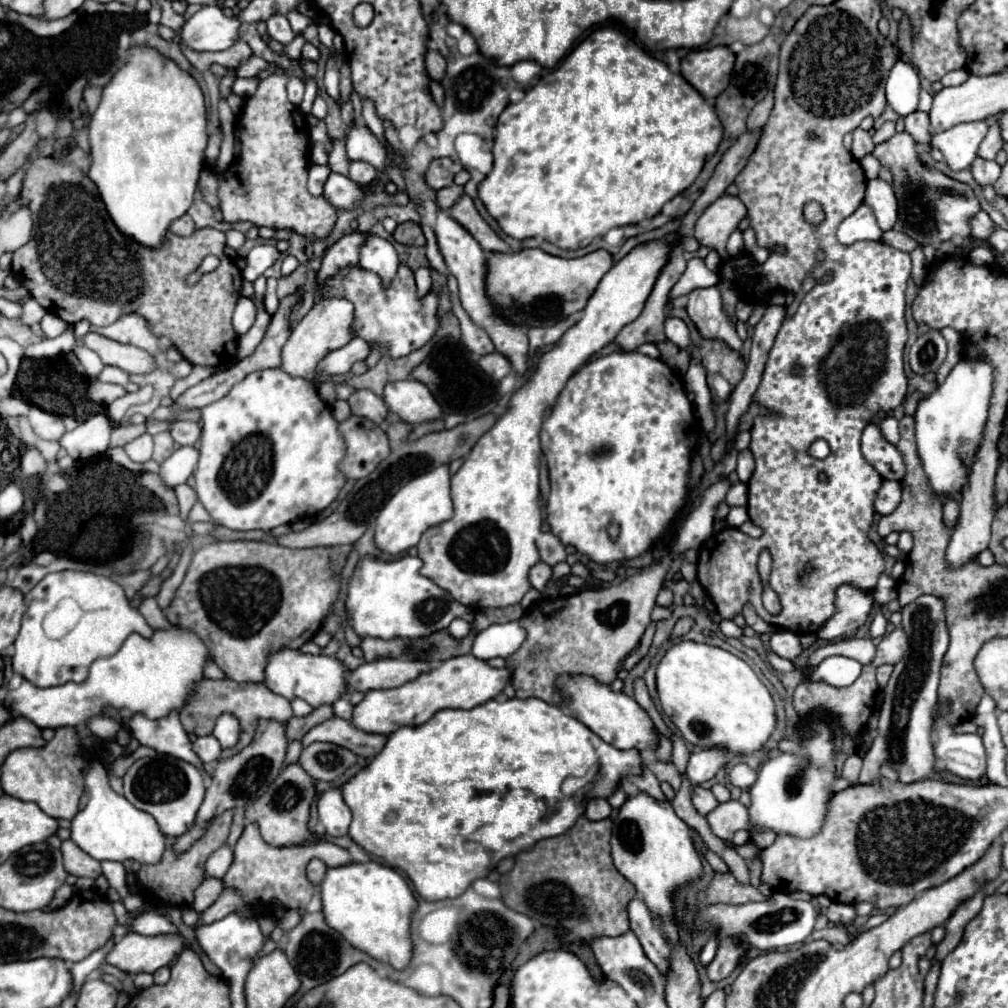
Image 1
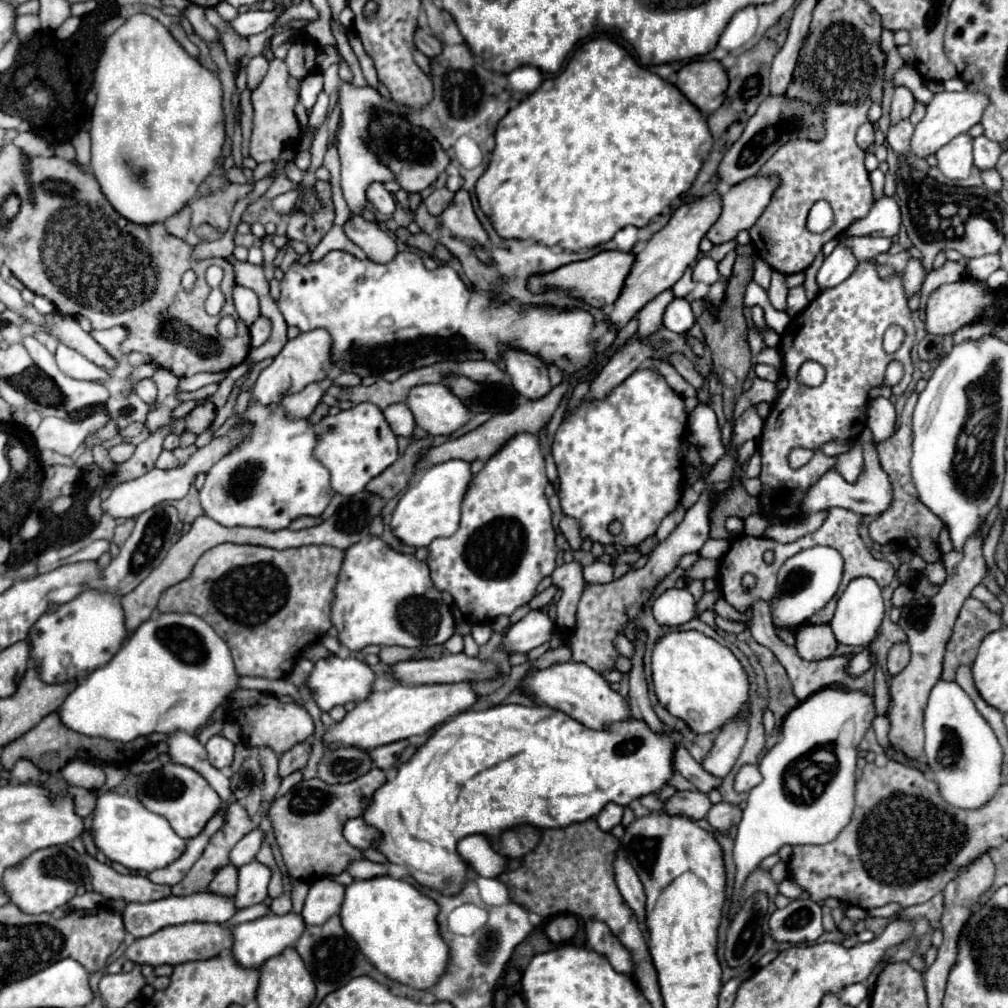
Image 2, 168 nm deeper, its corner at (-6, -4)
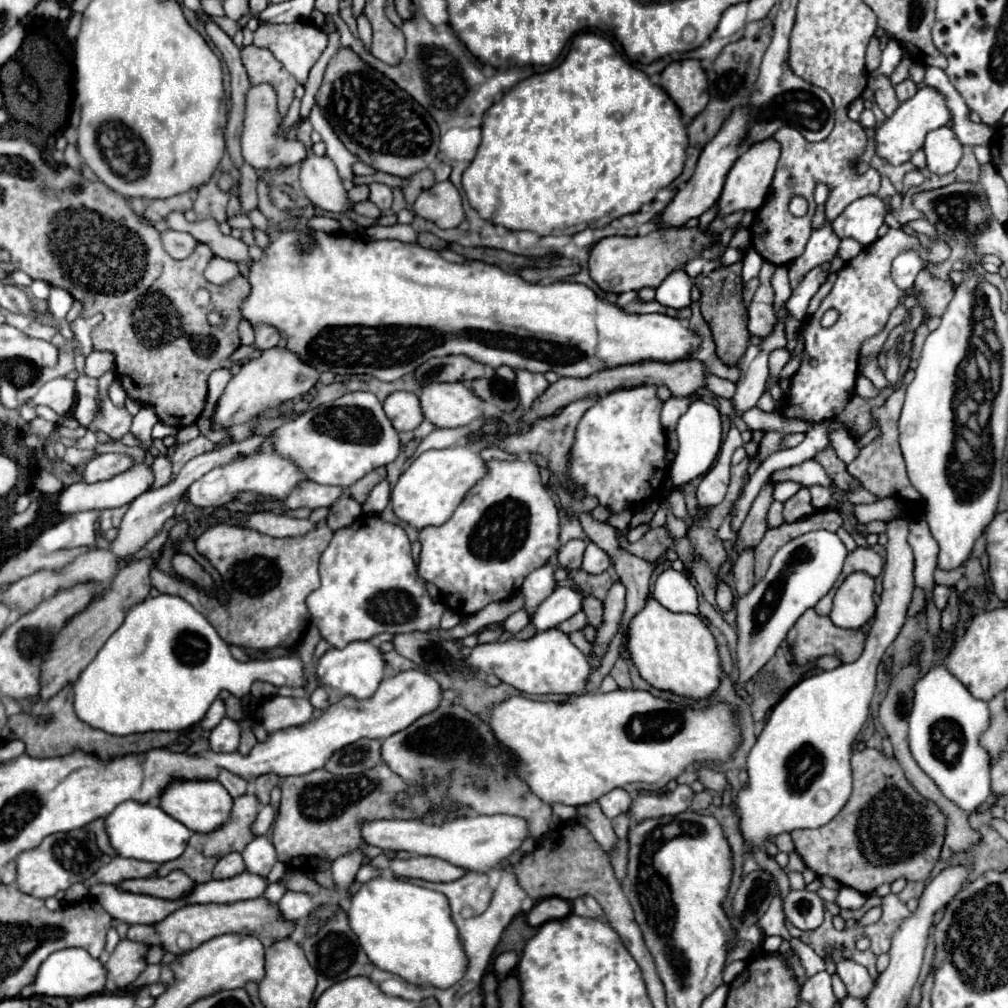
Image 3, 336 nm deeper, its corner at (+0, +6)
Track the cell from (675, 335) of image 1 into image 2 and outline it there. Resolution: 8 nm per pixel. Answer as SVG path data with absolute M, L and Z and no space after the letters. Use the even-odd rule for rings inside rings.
M674 299L666 307L664 327L674 331L674 333L686 335L692 329L692 325L694 325L694 313L690 309L690 303L686 299Z

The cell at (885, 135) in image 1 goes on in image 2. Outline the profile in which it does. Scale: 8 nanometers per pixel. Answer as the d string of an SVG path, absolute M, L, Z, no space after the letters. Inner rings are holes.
M896 87L896 91L894 91L894 99L892 99L890 123L896 125L896 123L908 119L910 113L912 113L912 109L914 109L914 105L916 105L916 101L914 101L910 89L906 89L906 87Z

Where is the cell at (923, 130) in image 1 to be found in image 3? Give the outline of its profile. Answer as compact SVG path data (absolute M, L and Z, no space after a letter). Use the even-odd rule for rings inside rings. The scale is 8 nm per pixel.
M904 79L904 81L896 87L896 97L898 97L898 101L906 101L906 99L914 97L916 91L918 91L918 89L916 89L914 81L912 81L912 79Z

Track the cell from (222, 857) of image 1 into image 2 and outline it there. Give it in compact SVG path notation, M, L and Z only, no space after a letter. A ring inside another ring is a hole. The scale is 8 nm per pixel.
M254 829L250 831L248 835L244 835L236 845L234 849L230 851L230 865L240 869L242 865L254 861L260 845L262 845L262 839L264 839L264 833L260 829Z

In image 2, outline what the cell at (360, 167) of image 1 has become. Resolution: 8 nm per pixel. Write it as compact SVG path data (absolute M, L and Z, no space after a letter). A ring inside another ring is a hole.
M374 181L374 183L368 185L366 197L368 197L368 201L370 201L380 213L384 213L384 215L392 215L394 209L396 209L394 195L392 195L390 191L386 191L380 181Z

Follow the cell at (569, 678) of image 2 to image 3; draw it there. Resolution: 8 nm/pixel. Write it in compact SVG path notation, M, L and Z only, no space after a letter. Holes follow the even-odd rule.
M548 629L538 631L530 639L508 639L508 641L496 641L496 643L484 643L476 645L468 651L466 661L470 661L470 667L482 671L482 673L494 673L500 681L512 685L514 689L522 693L574 693L580 695L584 691L584 685L590 675L590 661L588 657L572 645L570 637L560 629Z

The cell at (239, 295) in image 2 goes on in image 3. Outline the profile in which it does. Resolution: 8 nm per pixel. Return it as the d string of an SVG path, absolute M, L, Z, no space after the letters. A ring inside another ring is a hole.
M216 255L208 261L208 265L206 265L206 269L204 269L206 281L216 283L216 285L234 279L238 273L240 273L240 271L238 271L238 267L236 267L234 261L228 261L228 259L222 259L222 257L216 257Z

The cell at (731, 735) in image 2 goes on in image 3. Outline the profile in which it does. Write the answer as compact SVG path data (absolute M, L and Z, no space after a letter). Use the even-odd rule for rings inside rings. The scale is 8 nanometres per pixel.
M810 531L778 549L778 553L772 557L768 573L756 581L746 595L740 595L734 601L738 629L736 665L740 671L740 679L736 681L738 687L744 687L744 683L774 657L796 619L832 589L842 571L846 555L848 551L836 533Z

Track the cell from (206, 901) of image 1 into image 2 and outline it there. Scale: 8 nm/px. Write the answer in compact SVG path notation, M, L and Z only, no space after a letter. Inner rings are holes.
M232 865L222 867L214 875L212 883L208 885L208 891L216 893L216 895L222 895L222 897L232 897L236 893L236 875L238 875L236 867L232 867Z

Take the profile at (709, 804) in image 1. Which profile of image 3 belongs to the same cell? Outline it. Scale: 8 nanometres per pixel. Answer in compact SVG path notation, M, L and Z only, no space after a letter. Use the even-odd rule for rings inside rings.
M678 785L674 791L666 793L642 793L632 801L630 815L636 823L664 815L678 815L690 807L690 797L694 797L694 791L688 785Z

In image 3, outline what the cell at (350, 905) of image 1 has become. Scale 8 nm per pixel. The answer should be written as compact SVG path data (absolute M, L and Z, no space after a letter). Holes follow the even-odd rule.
M378 877L364 883L362 889L352 895L348 919L370 961L412 985L448 989L458 983L468 969L468 957L458 939L448 897L438 891L422 889L402 879Z

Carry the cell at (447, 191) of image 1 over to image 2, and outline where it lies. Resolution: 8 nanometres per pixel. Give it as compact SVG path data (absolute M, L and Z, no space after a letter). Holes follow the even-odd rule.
M438 187L432 191L432 195L426 199L426 207L428 207L428 213L432 215L440 215L454 199L454 193L448 189L448 187Z

